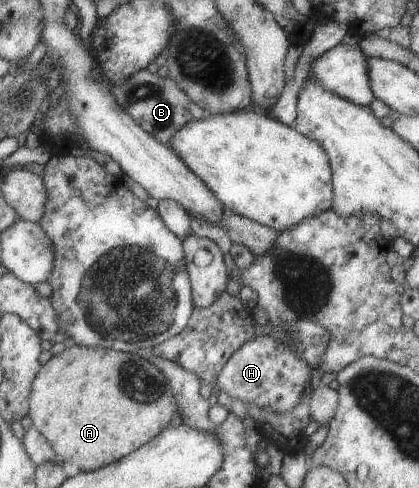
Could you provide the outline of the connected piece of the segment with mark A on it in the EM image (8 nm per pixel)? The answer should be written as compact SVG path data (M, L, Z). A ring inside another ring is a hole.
M70 343L70 346L64 351L53 354L47 363L41 365L41 368L37 371L31 383L27 416L31 419L33 429L35 429L37 433L41 433L42 437L45 437L45 440L51 445L51 449L53 449L53 452L57 455L57 458L62 462L65 462L67 465L73 464L80 471L95 471L136 451L141 445L147 443L149 439L153 439L157 433L160 433L170 425L171 417L177 412L177 405L169 383L167 383L165 377L155 368L153 363L149 363L149 361L143 359L139 353L135 353L135 355L131 355L131 353L132 352L119 353L119 351L113 351L111 349L83 347L83 345Z

